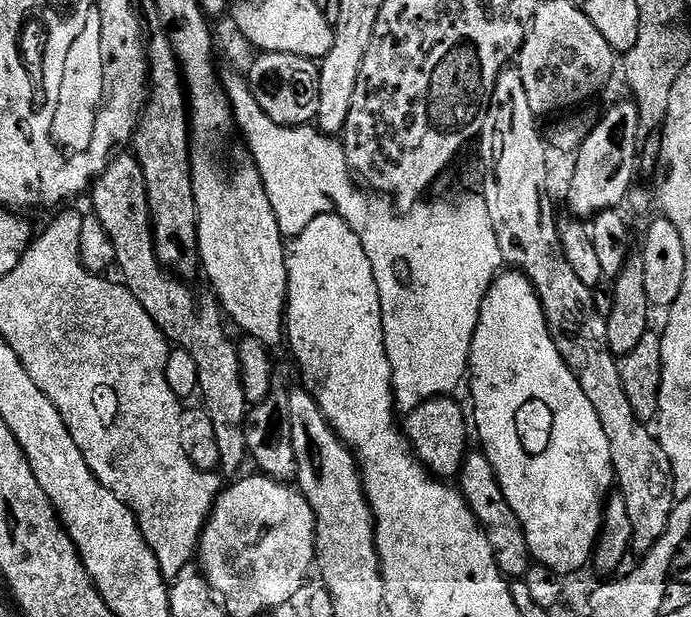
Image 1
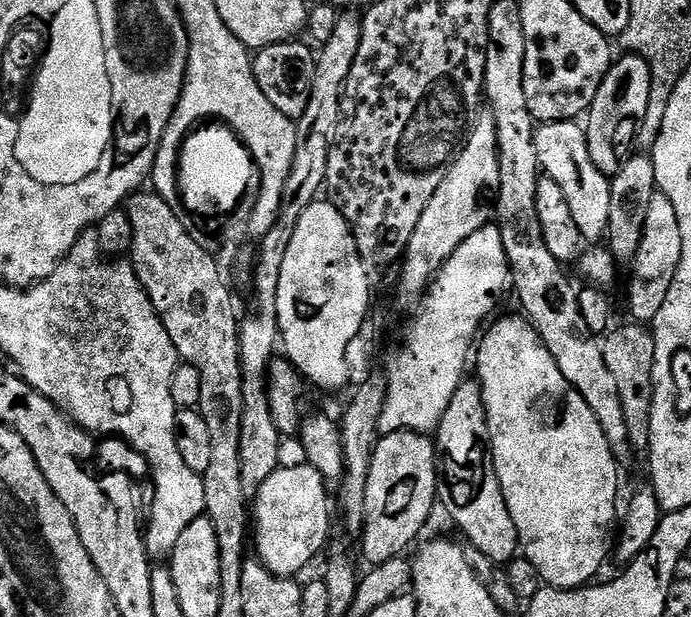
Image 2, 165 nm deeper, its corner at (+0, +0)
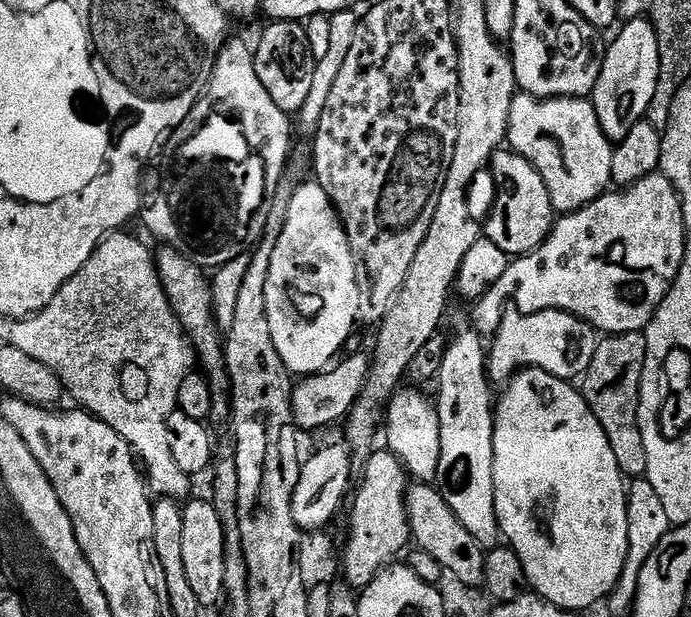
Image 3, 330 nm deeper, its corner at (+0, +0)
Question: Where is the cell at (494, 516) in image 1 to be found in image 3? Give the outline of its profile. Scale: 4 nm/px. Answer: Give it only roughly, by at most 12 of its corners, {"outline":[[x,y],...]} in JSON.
{"outline":[[475,330],[444,348],[434,396],[446,506],[481,548],[494,506],[494,385]]}

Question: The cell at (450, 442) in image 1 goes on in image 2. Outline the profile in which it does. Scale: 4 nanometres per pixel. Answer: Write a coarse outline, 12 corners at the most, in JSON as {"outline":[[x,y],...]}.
{"outline":[[383,434],[366,482],[364,556],[403,557],[436,508],[436,445]]}

